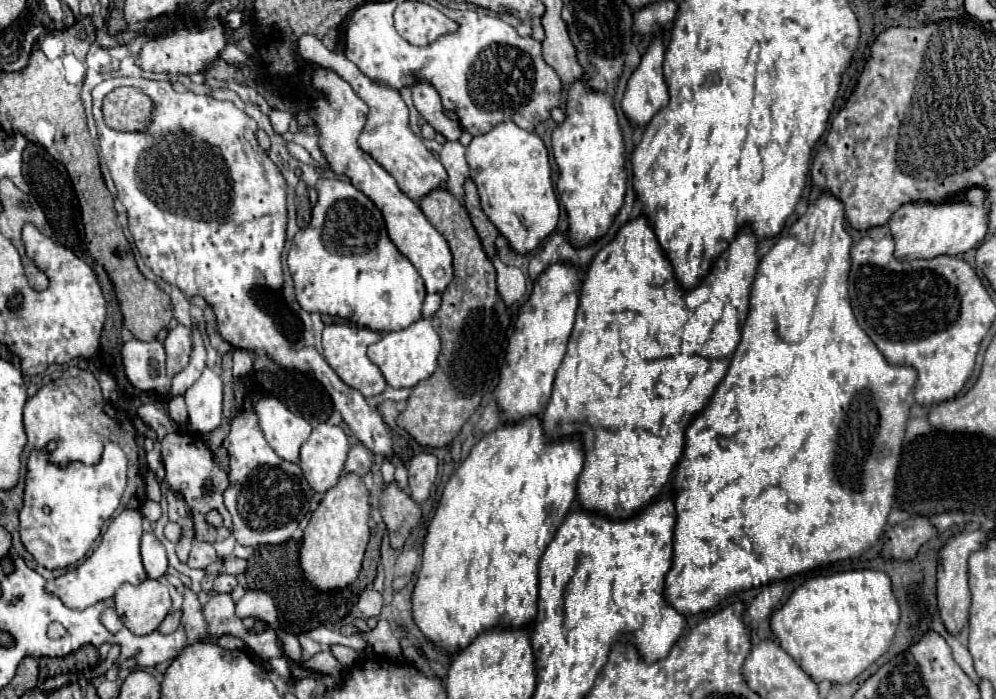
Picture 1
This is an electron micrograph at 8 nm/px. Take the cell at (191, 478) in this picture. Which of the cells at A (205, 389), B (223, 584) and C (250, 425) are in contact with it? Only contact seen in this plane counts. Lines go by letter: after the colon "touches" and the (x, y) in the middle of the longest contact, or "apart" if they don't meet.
A: touches (196, 433)
B: apart
C: touches (222, 495)

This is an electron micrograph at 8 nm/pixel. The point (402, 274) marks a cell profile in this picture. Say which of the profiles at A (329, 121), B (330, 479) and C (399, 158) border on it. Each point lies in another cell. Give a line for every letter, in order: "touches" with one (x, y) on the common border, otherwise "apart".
A: touches (389, 237)
B: apart
C: apart

